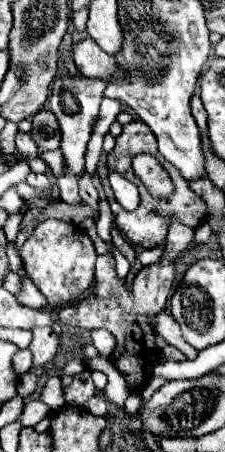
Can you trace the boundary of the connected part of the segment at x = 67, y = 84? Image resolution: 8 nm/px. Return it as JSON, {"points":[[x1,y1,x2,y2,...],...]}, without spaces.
{"points":[[71,74,63,75,53,82,53,90,49,96,47,106,55,112,59,126,61,126,61,152,65,156,67,168,65,174,57,178,57,186,61,192,61,200,67,204,81,204,81,196,79,188,77,188,77,174,81,174,85,170,85,152,89,141,91,128,97,122,97,112,99,112,99,104,103,100,103,90,107,86,107,80,89,80,87,76,79,74,79,76,71,76]]}

